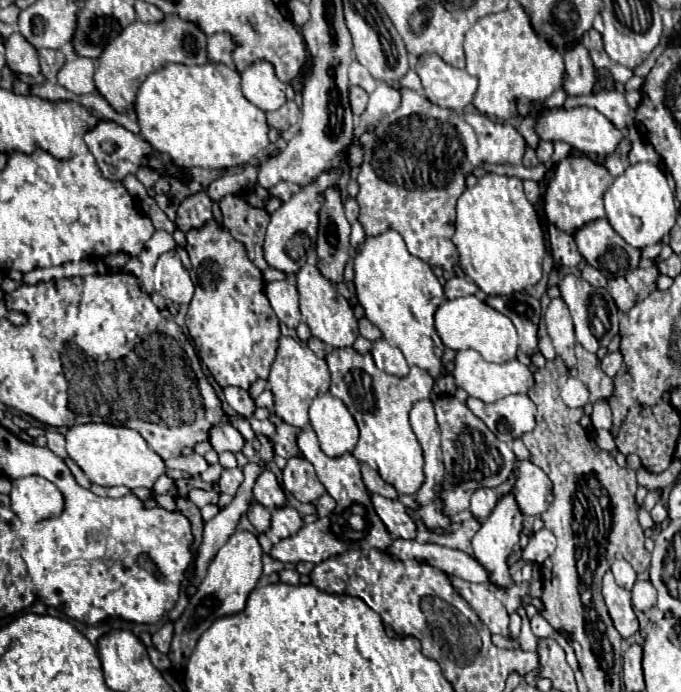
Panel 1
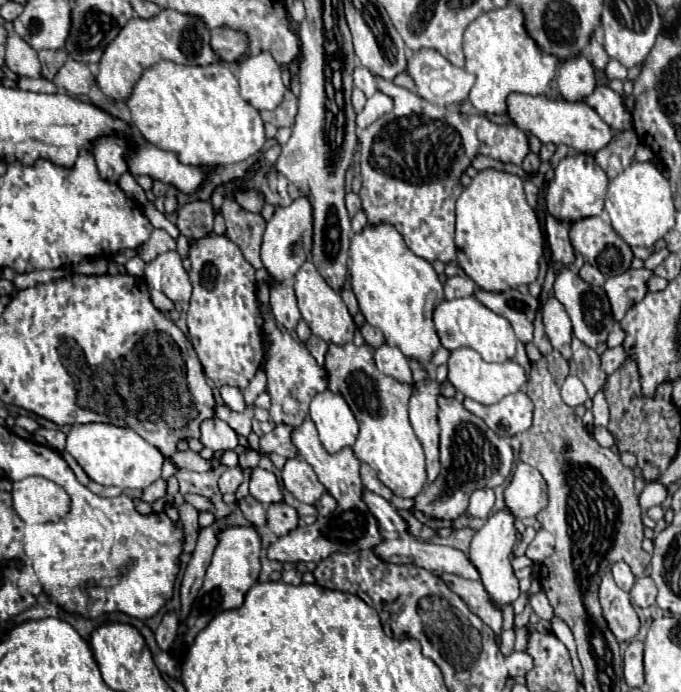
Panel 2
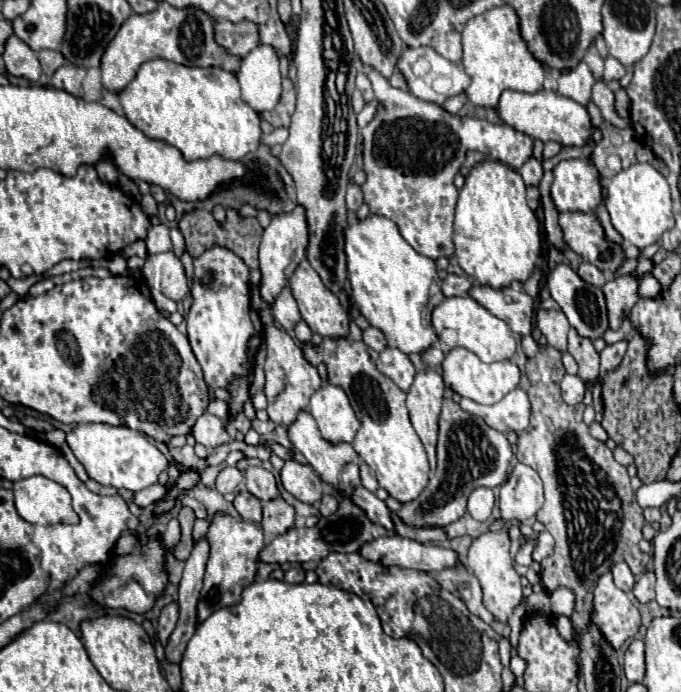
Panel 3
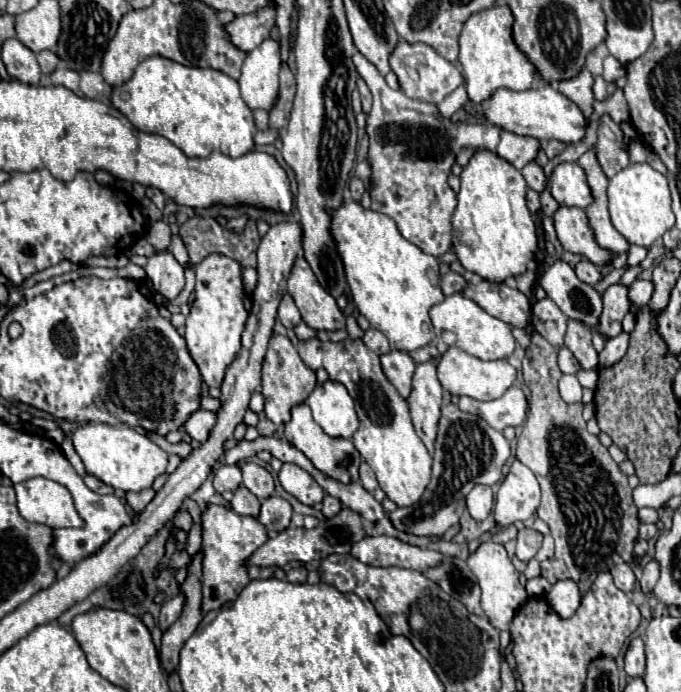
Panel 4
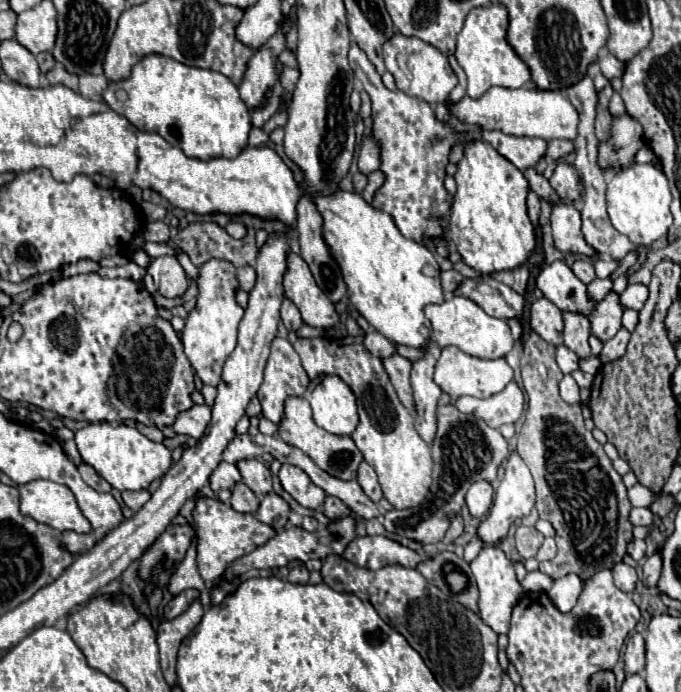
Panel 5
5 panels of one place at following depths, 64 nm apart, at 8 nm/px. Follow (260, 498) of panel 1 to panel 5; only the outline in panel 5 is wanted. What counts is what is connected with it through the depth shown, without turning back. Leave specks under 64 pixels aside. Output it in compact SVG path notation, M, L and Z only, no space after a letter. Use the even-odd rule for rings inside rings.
M242 460L242 462L238 462L238 468L240 468L240 474L242 474L242 482L258 498L272 492L272 474L270 474L268 466L264 466L258 460Z

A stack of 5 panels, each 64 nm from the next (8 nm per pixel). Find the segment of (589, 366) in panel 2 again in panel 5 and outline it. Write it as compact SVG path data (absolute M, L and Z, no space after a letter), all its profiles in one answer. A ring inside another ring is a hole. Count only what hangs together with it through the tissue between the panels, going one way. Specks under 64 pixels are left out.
M564 312L564 344L578 354L578 358L590 358L590 322L586 316L576 316L572 312Z

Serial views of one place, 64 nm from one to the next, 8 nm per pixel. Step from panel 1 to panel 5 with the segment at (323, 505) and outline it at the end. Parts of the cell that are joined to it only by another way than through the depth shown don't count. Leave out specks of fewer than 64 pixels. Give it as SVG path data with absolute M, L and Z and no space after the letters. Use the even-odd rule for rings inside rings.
M326 496L324 506L322 506L322 512L324 512L324 516L328 516L330 520L336 520L336 518L348 514L348 506L346 506L342 500L336 500L334 496Z

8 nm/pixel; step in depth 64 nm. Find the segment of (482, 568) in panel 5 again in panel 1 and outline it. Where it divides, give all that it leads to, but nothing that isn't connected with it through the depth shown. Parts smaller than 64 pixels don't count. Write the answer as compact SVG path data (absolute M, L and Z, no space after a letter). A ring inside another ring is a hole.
M510 490L508 494L500 496L496 508L492 510L492 514L488 516L488 520L480 526L480 530L472 538L474 558L490 572L492 582L496 582L498 586L504 586L504 588L512 586L512 580L508 578L508 556L514 554L522 530L524 530L522 512L520 512L520 508L516 504L516 494Z

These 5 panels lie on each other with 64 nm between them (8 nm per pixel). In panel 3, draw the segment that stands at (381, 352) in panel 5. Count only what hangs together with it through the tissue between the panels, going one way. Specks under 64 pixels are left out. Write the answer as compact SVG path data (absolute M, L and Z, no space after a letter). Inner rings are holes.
M368 326L368 328L364 330L364 344L368 344L372 350L380 352L380 350L386 348L386 338L384 338L384 334L382 334L378 328Z

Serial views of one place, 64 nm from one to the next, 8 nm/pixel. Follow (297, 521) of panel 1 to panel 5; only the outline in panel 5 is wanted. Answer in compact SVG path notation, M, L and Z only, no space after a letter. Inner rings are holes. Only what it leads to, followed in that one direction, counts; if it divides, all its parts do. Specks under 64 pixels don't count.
M270 492L260 500L260 508L256 512L256 518L260 522L272 526L276 532L280 532L288 524L288 514L290 514L288 502L282 500L276 492Z

